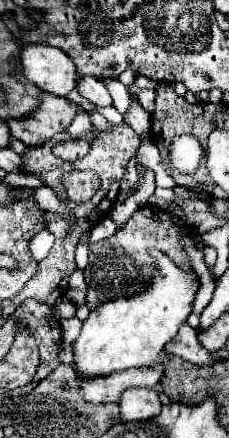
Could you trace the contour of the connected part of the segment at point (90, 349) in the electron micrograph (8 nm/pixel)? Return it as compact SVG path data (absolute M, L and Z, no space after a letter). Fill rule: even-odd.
M150 251L156 259L156 277L152 283L130 299L108 301L94 311L82 323L82 331L74 341L74 363L80 381L92 381L96 377L108 377L114 371L124 371L130 367L152 365L164 345L176 335L178 327L186 321L192 311L194 295L200 287L194 273L178 269L164 253Z

